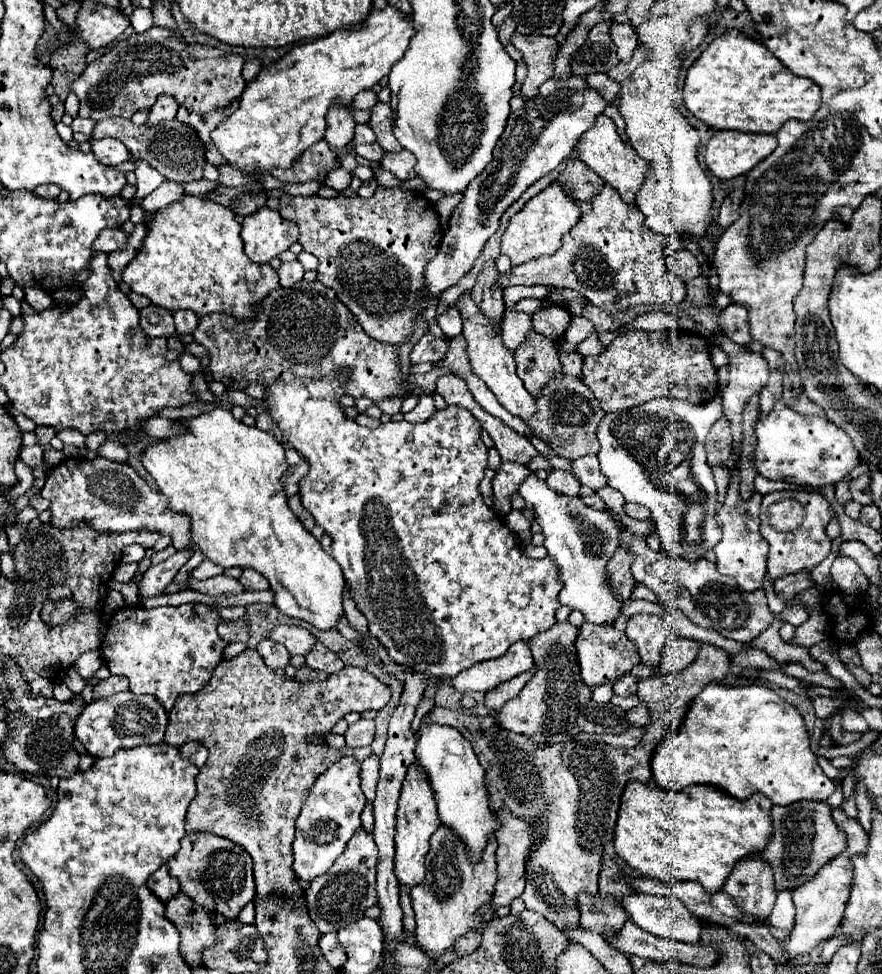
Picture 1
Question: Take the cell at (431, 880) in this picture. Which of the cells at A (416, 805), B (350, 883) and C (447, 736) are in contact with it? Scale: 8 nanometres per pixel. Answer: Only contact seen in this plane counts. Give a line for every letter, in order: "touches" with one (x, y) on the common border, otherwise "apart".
A: touches (425, 857)
B: apart
C: touches (464, 843)

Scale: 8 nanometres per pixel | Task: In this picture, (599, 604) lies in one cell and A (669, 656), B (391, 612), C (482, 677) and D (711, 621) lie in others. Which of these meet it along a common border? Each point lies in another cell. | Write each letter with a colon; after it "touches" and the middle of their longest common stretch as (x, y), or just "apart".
A: apart
B: touches (558, 578)
C: apart
D: touches (618, 537)

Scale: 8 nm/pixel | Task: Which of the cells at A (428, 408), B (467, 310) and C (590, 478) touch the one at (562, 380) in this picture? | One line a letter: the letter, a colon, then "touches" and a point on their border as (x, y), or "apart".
A: apart
B: touches (535, 409)
C: touches (584, 455)

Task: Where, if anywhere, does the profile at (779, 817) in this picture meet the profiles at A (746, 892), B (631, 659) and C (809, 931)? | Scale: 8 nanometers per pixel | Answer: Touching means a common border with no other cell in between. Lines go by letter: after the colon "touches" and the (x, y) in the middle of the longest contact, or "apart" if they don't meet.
A: touches (772, 869)
B: apart
C: touches (836, 855)

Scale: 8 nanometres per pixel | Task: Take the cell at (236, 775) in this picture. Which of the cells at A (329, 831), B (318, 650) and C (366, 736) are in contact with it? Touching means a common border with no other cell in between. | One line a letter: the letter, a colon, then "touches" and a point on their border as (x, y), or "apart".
A: touches (300, 811)
B: touches (337, 671)
C: touches (358, 747)

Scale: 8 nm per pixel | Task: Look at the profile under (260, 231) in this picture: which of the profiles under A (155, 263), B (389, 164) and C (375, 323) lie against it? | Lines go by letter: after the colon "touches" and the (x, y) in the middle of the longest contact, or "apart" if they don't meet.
A: touches (243, 247)
B: apart
C: touches (292, 220)

